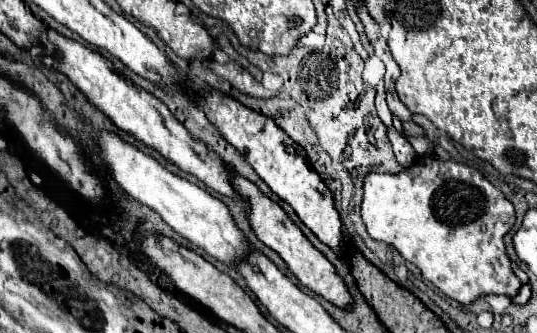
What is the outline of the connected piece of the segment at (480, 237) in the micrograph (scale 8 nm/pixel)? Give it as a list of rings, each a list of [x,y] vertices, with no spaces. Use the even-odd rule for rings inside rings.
[[[421,156],[413,166],[399,174],[369,174],[363,184],[361,216],[375,242],[393,246],[403,260],[421,270],[425,280],[459,304],[467,306],[485,294],[503,294],[513,298],[521,288],[503,244],[503,236],[511,230],[515,220],[513,204],[475,168],[437,156]]]

